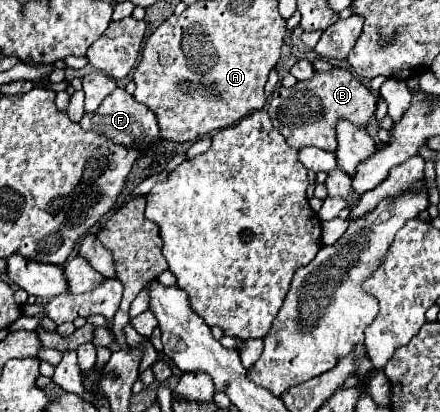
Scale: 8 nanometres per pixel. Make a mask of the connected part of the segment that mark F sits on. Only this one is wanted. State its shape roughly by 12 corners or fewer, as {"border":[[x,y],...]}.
{"border":[[115,89],[81,127],[115,145],[157,153],[161,127],[145,105]]}

